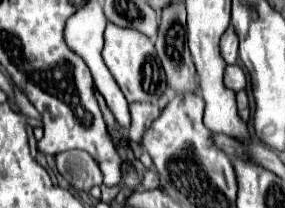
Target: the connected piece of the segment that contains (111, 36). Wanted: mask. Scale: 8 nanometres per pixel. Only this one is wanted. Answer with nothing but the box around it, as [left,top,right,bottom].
[102,23,168,103]

